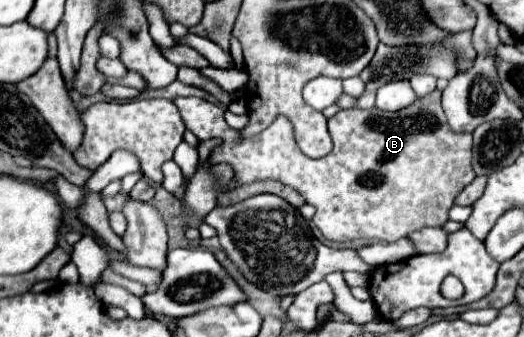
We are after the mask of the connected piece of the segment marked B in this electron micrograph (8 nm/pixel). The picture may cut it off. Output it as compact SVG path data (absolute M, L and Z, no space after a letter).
M435 89L433 93L429 93L429 95L421 97L421 99L417 99L411 107L405 107L405 109L395 111L395 113L377 111L377 107L373 107L373 109L341 109L335 117L328 119L328 131L332 138L333 149L329 155L325 155L325 157L321 157L321 159L311 159L311 157L307 157L307 155L301 153L301 149L297 147L297 143L295 143L295 139L293 139L291 123L289 123L285 117L279 117L271 127L267 127L265 131L261 131L261 133L257 133L257 135L253 135L253 137L243 137L237 129L233 129L233 127L229 127L229 125L225 123L223 111L221 111L217 105L209 103L209 101L203 101L203 99L197 99L197 97L177 97L177 99L175 99L175 105L177 105L179 111L181 111L181 117L183 117L183 121L185 121L185 127L187 127L189 131L193 131L193 133L197 135L199 141L209 141L209 139L221 137L221 145L215 147L215 149L211 151L209 163L211 163L211 165L227 163L227 165L233 167L235 179L237 179L237 183L235 183L233 189L237 189L237 187L241 187L241 185L255 183L255 181L265 181L265 179L275 179L275 181L281 181L281 183L293 187L295 191L299 191L299 195L303 195L303 199L305 199L309 205L313 205L313 207L317 209L315 215L313 215L313 223L319 227L319 231L321 231L329 241L347 241L347 239L361 239L361 237L367 237L367 239L379 239L379 241L393 243L393 241L397 241L397 239L401 239L401 237L405 237L405 235L411 235L413 231L419 231L419 229L423 229L423 227L441 227L441 225L445 225L445 223L449 221L447 213L449 213L449 209L453 207L455 197L475 179L475 173L473 173L473 167L471 167L471 135L469 135L469 133L455 133L455 131L449 127L449 123L447 123L447 119L445 119L445 113L443 113L443 109L441 109L441 91L437 91L437 89Z

